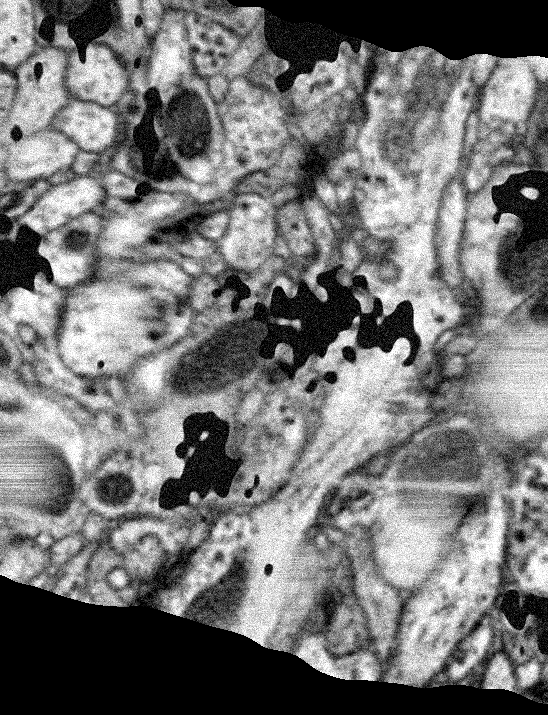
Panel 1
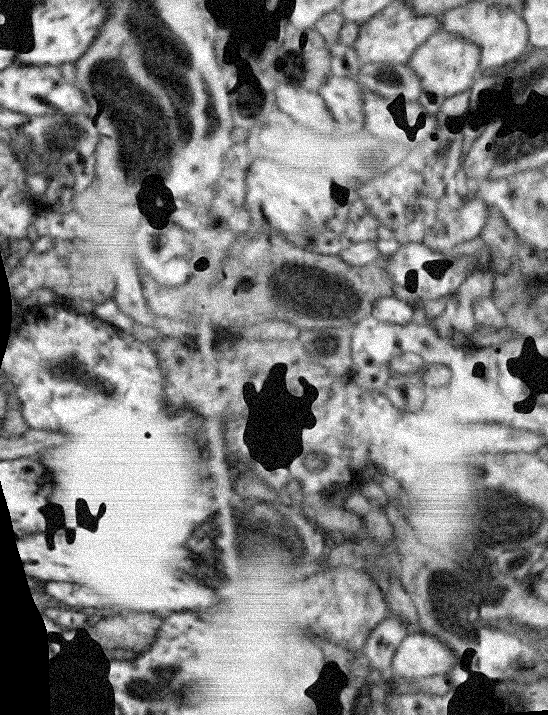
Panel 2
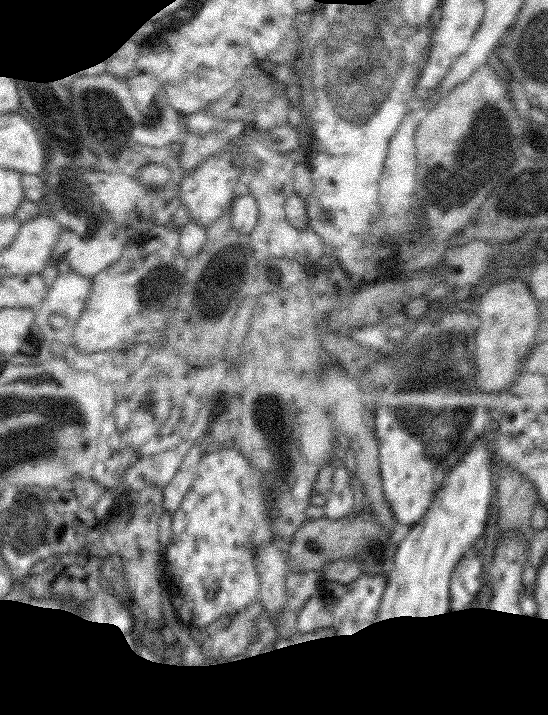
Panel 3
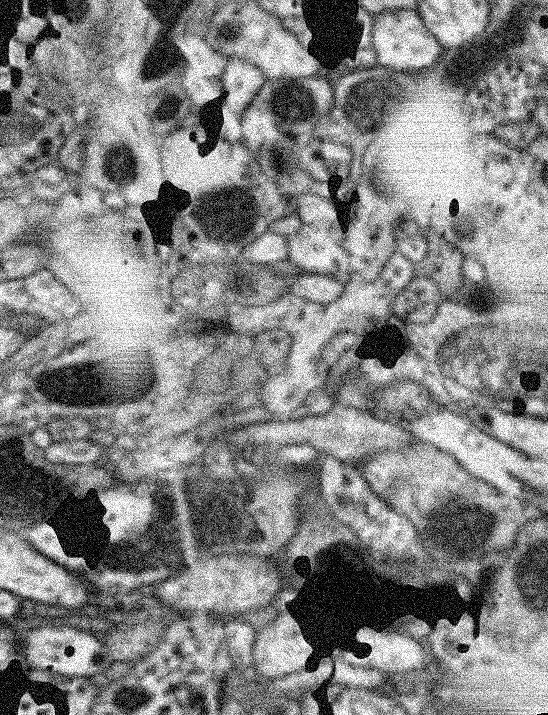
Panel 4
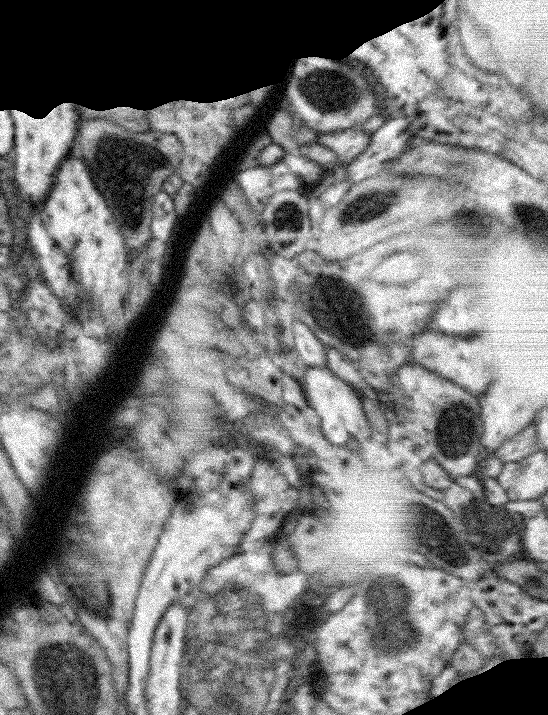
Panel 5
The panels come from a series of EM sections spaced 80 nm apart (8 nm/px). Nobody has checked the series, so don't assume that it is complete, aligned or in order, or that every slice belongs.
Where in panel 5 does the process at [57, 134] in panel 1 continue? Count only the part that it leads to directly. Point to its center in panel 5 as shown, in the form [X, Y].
[529, 481]

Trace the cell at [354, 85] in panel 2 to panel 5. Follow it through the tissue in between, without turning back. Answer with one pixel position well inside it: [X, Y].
[474, 366]

